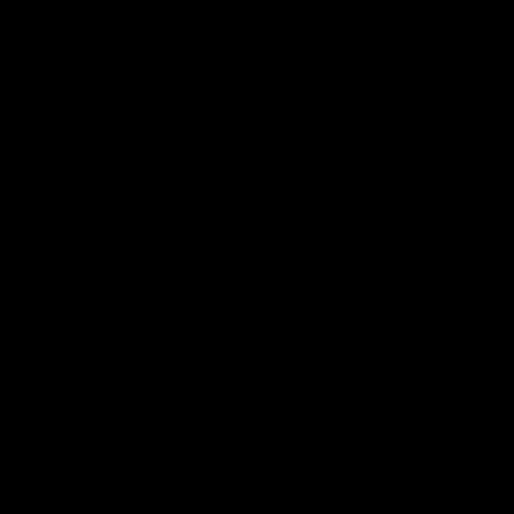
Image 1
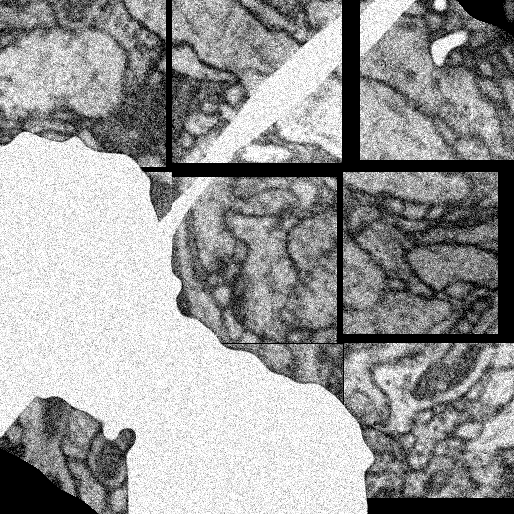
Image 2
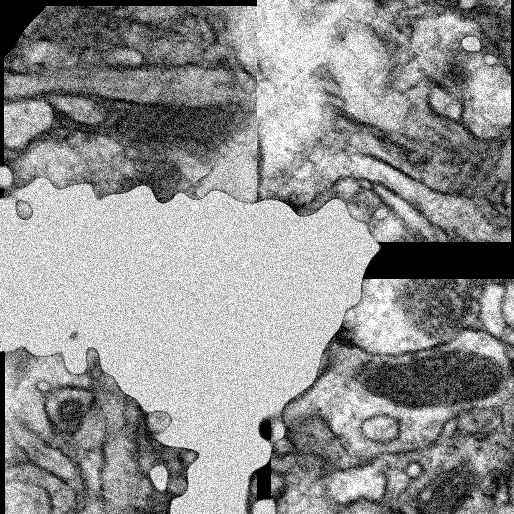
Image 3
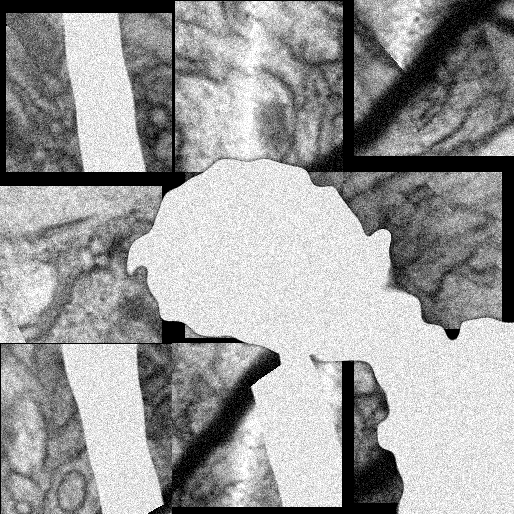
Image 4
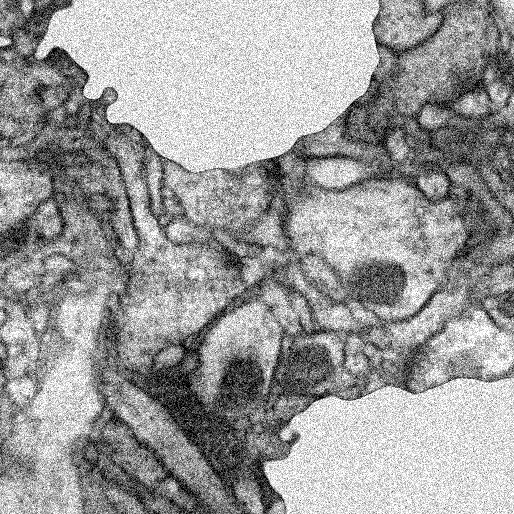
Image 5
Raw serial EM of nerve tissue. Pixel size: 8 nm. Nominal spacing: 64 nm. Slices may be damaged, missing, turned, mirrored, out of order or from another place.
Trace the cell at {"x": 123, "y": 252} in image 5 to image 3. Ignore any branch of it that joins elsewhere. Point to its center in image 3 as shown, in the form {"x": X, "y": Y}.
{"x": 345, "y": 125}

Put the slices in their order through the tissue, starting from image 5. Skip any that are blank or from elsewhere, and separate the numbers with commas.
5, 3, 4, 2

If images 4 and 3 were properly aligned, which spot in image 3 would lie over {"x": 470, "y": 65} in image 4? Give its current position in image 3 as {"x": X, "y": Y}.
{"x": 308, "y": 174}

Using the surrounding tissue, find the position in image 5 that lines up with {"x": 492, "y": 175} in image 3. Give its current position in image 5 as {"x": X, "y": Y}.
{"x": 68, "y": 136}

